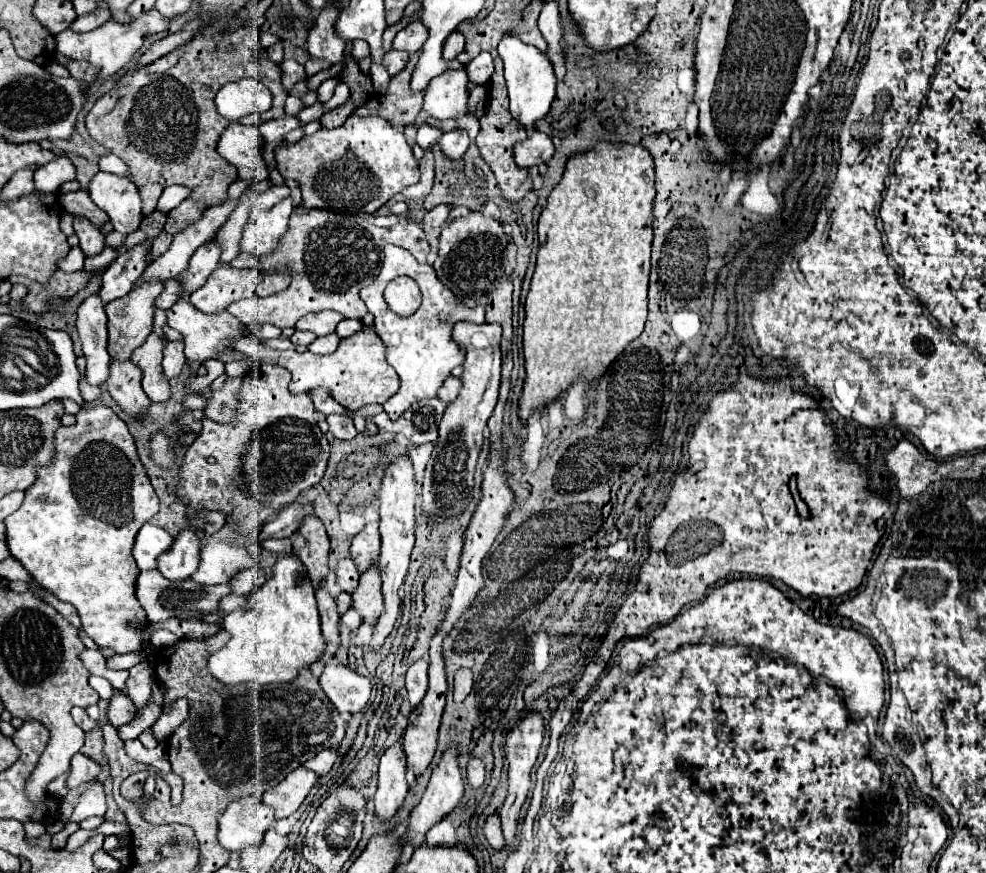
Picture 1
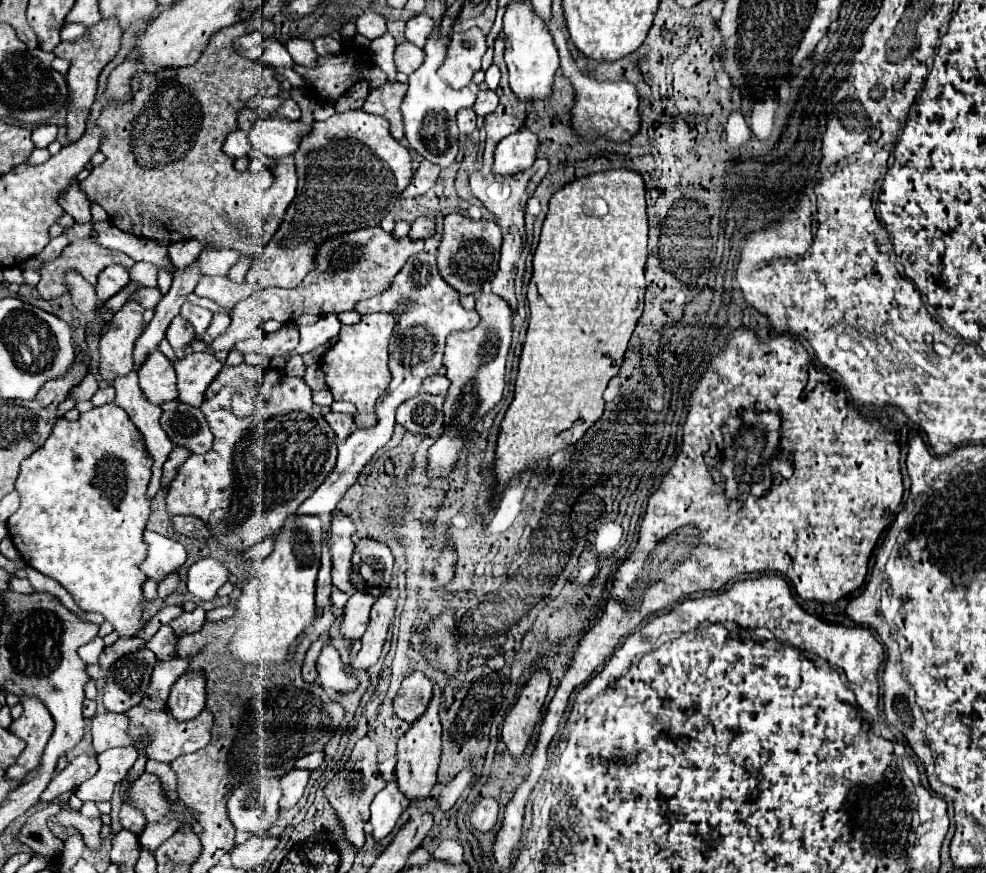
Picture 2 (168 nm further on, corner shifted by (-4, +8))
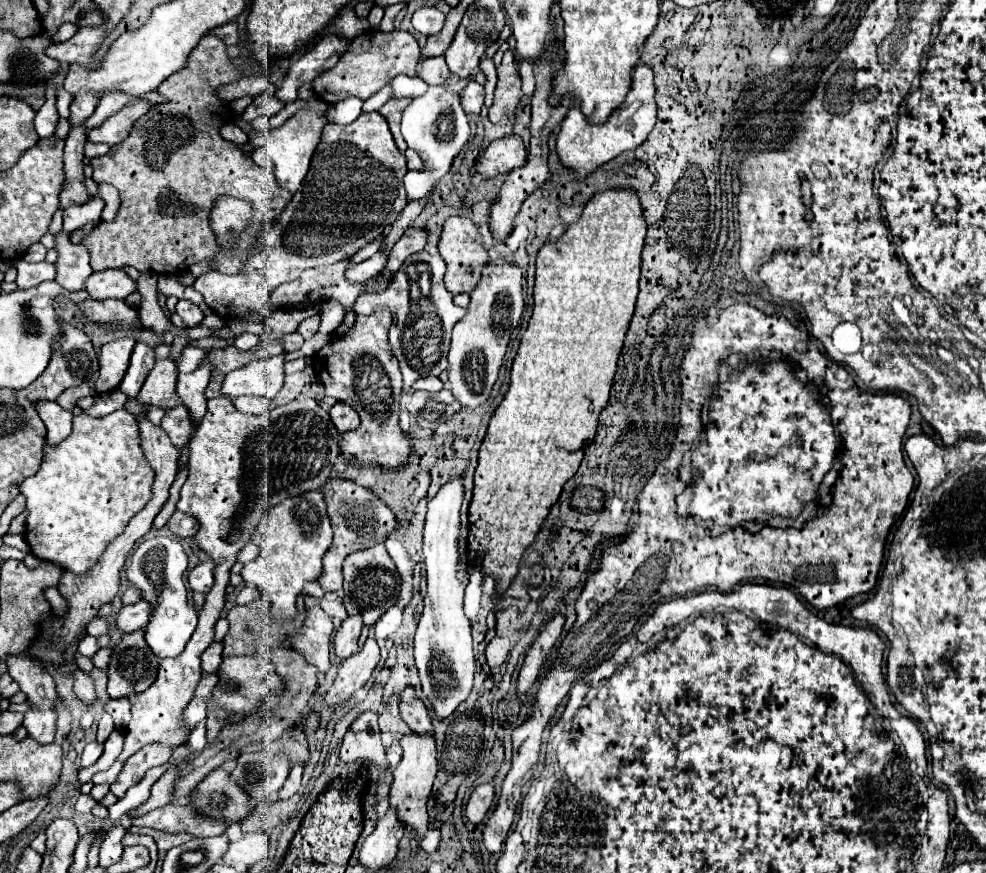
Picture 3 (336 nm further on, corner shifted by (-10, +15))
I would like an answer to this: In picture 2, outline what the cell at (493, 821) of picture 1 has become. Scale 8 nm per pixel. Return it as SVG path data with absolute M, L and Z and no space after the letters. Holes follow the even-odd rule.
M480 799L476 803L476 807L472 809L470 813L470 823L474 829L478 831L492 831L492 827L496 825L496 819L498 819L498 803L496 799Z

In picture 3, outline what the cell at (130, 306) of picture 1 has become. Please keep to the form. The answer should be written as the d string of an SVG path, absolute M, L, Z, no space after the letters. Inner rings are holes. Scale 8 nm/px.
M132 336L112 340L100 348L100 376L96 380L96 392L108 392L118 388L126 374L128 360L136 340Z

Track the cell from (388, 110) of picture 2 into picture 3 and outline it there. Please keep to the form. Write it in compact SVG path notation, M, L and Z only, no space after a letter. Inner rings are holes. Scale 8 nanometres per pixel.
M394 98L394 100L388 100L382 108L380 108L380 114L388 120L388 126L390 126L390 132L398 144L398 148L404 152L408 146L400 134L400 118L402 118L402 112L404 108L410 104L410 98Z

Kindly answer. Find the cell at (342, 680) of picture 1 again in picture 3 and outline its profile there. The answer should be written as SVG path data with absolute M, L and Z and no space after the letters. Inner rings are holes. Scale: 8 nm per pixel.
M308 596L306 604L308 604L306 606L308 618L304 622L302 632L294 636L292 646L294 650L302 652L310 664L316 664L320 672L328 672L330 668L330 630L334 630L332 620L320 608L318 598Z

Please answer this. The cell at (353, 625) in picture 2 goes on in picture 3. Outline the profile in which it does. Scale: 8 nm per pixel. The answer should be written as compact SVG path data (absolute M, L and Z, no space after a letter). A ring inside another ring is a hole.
M348 616L342 622L342 626L338 628L338 632L334 636L336 656L340 656L344 660L358 652L358 638L360 638L362 628L364 628L364 622L360 616Z

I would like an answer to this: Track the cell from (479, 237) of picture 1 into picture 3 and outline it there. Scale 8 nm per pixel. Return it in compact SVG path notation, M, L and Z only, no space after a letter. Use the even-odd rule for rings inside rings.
M448 216L440 234L438 250L446 262L446 276L444 276L446 288L452 294L472 292L472 288L476 286L476 280L480 280L480 272L484 270L484 264L488 264L490 260L490 254L482 244L482 234L478 226L464 216Z

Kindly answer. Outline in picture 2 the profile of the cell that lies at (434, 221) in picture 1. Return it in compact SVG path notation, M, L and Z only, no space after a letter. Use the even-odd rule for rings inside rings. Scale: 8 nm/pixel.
M418 217L414 223L412 223L412 229L410 229L410 239L412 241L418 241L418 239L428 239L434 235L434 217Z

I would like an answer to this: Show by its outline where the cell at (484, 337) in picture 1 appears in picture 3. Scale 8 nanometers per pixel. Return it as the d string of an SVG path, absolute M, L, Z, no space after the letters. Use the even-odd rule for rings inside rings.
M502 258L492 260L488 266L484 266L482 278L470 294L468 314L452 330L452 346L448 352L448 382L456 402L462 408L478 408L490 398L510 336L524 312L520 280L522 272L514 262L506 262Z

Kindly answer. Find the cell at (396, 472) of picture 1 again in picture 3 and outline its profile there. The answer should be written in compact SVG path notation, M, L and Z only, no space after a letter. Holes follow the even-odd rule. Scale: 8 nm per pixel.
M370 626L368 630L370 630L370 634L368 634L366 644L356 652L356 656L350 656L348 660L342 662L334 684L330 686L328 694L324 696L326 704L340 704L340 702L350 700L352 694L366 684L372 670L376 668L376 664L380 660L380 648L378 648L378 642L374 636L374 626Z

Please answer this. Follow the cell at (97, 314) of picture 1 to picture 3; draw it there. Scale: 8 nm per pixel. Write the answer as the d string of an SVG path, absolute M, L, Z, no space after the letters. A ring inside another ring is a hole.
M60 232L56 236L54 248L58 250L58 260L56 260L58 284L68 292L84 290L84 284L92 274L88 262L88 250L82 244L72 244L66 232Z

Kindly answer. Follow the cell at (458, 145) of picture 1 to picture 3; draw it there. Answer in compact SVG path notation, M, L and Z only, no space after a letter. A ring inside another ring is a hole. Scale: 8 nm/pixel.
M470 82L464 90L462 90L462 108L466 114L480 114L482 106L484 106L484 86L480 86L478 82Z

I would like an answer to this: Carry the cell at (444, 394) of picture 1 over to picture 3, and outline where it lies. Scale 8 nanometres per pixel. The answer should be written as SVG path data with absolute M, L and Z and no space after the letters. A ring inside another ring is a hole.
M428 376L428 378L420 378L416 380L416 384L412 386L414 390L428 390L428 392L436 392L436 390L442 390L442 380L438 376Z

